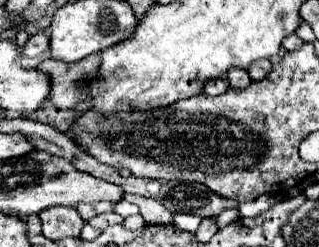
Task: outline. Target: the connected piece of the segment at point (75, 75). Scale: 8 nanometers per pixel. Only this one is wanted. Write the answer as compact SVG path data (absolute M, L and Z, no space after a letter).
M99 54L91 58L83 58L83 62L67 64L59 60L43 60L37 66L43 74L49 76L51 80L51 92L49 92L49 102L57 108L75 108L83 102L83 94L75 90L81 82L87 82L95 70L99 70Z

